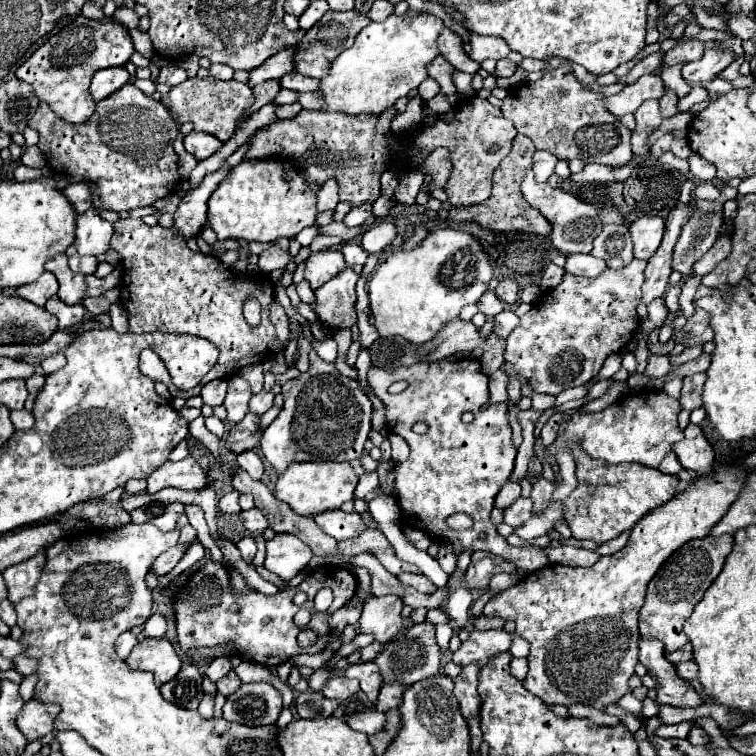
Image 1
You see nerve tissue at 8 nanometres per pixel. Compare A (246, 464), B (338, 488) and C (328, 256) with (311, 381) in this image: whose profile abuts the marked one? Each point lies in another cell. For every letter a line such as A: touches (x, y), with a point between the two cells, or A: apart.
A: touches (262, 459)
B: touches (312, 460)
C: apart

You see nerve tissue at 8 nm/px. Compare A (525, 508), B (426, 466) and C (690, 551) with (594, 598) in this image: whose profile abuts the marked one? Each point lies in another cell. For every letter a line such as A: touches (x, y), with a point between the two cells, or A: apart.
A: apart
B: touches (538, 569)
C: touches (655, 574)

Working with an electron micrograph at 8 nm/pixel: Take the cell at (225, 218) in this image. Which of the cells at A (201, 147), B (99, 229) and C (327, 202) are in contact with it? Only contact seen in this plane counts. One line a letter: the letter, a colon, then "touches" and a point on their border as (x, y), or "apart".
A: apart
B: apart
C: touches (316, 199)

